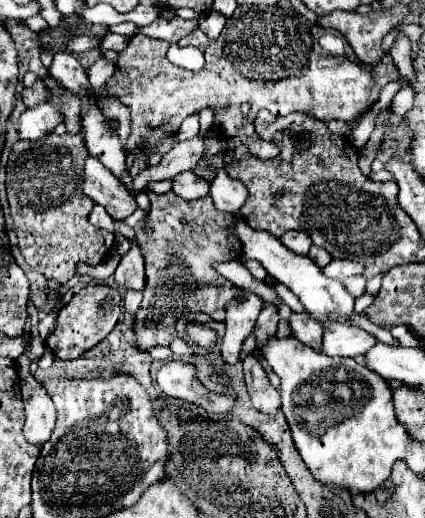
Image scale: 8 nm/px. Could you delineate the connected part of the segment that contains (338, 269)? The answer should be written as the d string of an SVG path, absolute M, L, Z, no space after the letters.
M335 259L329 265L325 265L321 271L323 271L323 275L327 275L331 279L343 281L343 279L347 279L351 275L361 275L363 273L363 265L355 263L355 261L349 261L349 259Z

